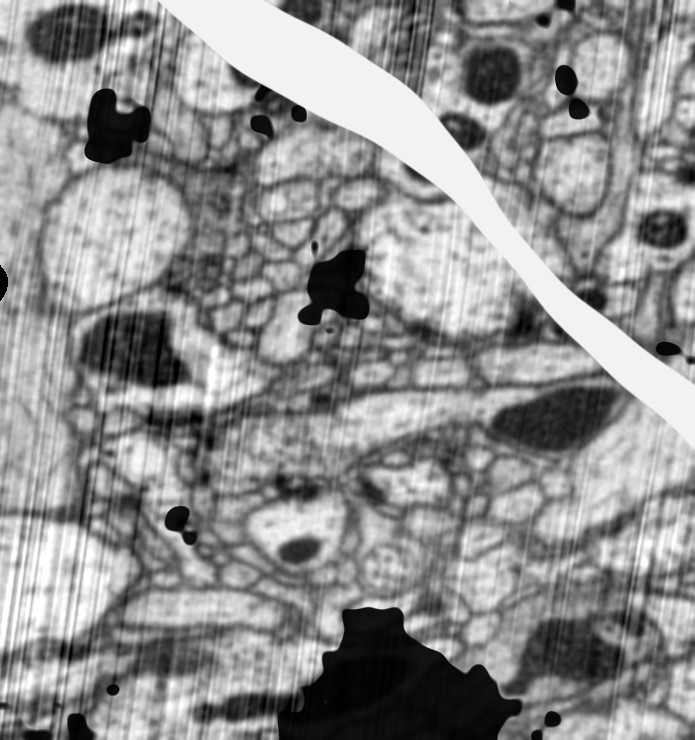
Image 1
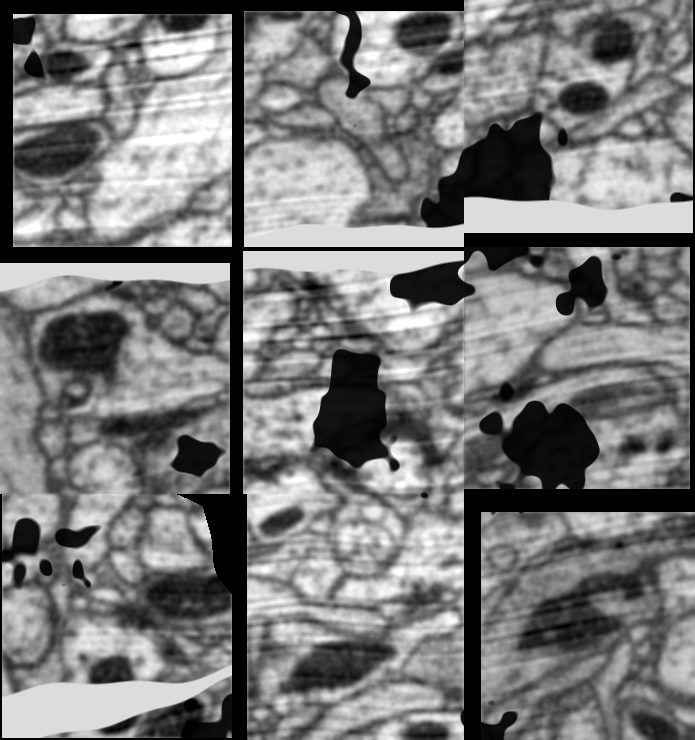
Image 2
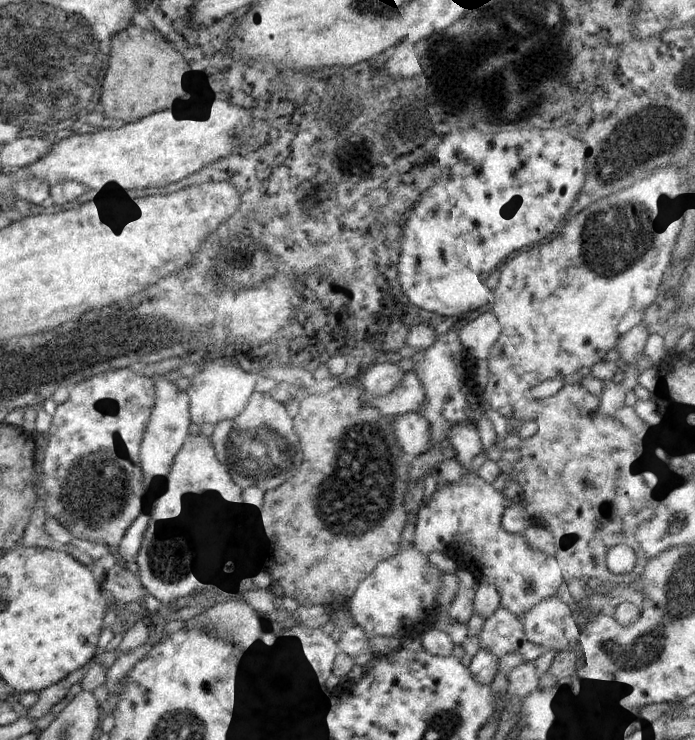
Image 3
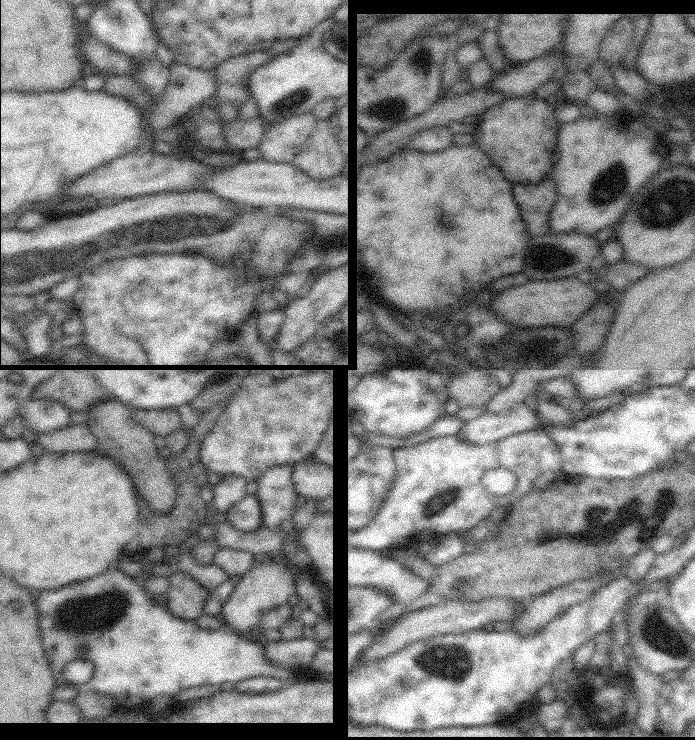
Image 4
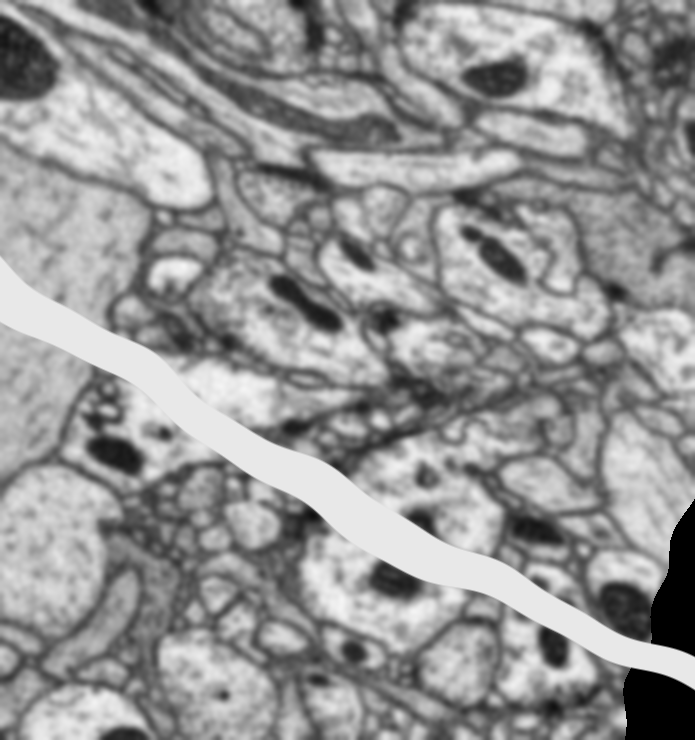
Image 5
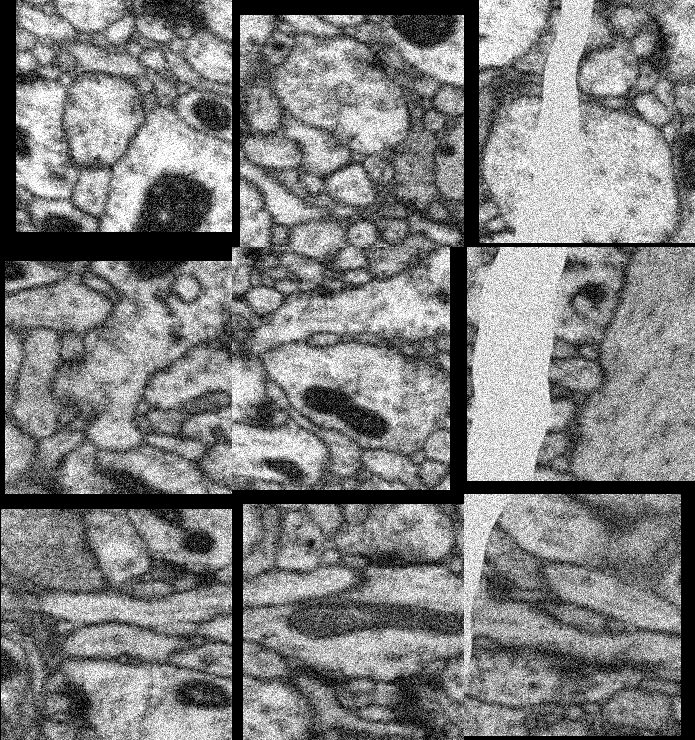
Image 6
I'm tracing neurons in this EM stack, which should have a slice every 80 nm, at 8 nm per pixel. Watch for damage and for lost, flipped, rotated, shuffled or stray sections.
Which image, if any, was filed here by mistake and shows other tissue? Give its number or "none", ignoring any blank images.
3

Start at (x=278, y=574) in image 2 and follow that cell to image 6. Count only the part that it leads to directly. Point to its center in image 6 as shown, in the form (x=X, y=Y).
(x=327, y=514)

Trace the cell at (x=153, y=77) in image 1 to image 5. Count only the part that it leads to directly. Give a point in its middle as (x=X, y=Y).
(x=7, y=700)

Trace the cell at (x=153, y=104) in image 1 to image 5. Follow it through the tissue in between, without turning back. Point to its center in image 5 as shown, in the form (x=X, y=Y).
(x=118, y=609)

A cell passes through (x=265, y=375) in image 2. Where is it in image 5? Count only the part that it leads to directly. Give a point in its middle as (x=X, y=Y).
(x=351, y=424)

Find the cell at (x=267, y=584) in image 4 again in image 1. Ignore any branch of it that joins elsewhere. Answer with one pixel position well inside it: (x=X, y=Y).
(x=286, y=339)

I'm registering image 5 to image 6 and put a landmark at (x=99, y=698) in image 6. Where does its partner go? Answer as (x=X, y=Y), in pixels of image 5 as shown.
(x=592, y=83)

